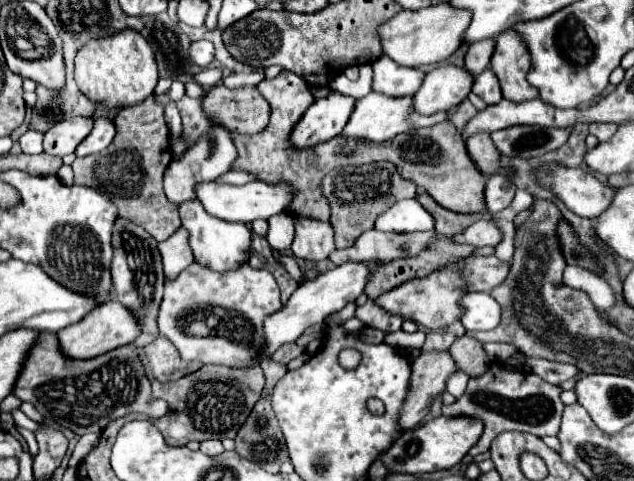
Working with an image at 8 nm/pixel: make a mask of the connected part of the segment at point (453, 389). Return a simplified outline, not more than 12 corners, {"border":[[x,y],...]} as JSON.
{"border":[[454,372],[448,378],[448,392],[460,398],[466,392],[468,374]]}

